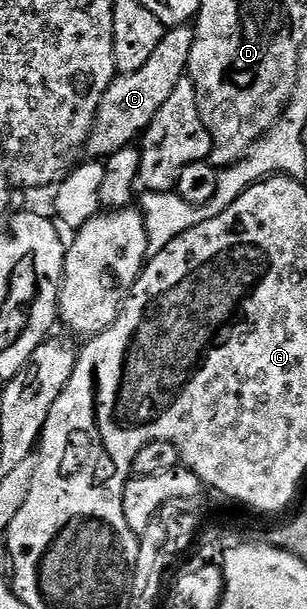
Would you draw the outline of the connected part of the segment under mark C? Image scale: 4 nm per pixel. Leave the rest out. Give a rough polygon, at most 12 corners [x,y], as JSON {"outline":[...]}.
{"outline":[[170,28],[153,57],[116,74],[86,154],[132,146],[187,75],[195,32]]}

